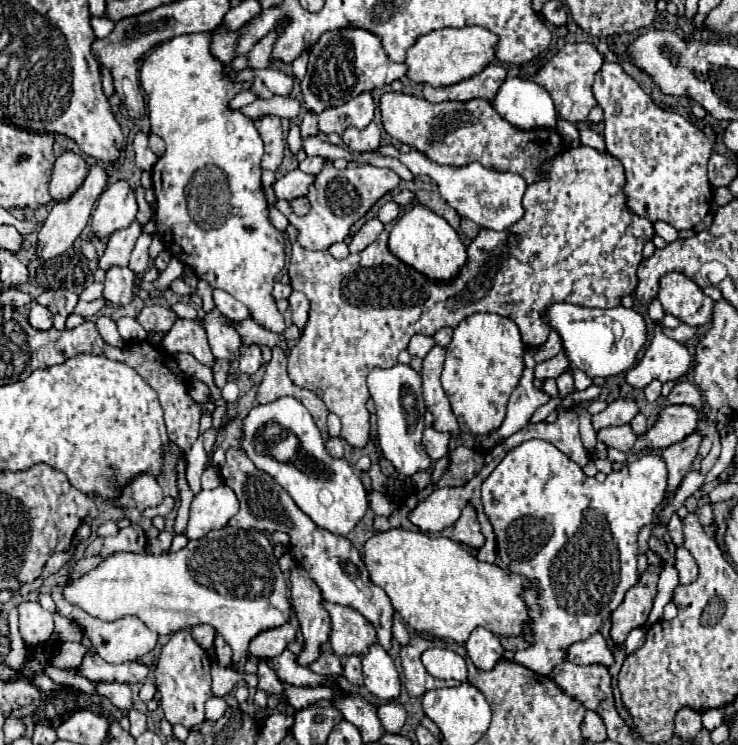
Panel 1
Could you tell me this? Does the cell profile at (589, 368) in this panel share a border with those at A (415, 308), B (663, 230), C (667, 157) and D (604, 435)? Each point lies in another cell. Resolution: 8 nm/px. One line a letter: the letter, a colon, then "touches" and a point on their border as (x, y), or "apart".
A: touches (575, 304)
B: apart
C: apart
D: apart

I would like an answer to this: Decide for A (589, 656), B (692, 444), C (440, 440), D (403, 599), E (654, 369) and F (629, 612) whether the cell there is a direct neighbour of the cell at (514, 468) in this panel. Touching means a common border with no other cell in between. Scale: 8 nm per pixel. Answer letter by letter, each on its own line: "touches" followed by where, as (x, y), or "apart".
A: touches (578, 641)
B: touches (666, 473)
C: apart
D: touches (525, 603)
E: apart
F: touches (624, 596)

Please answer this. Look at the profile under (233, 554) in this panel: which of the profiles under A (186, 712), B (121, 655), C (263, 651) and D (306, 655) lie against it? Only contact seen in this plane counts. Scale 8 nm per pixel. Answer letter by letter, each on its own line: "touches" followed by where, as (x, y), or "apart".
A: touches (179, 631)
B: touches (104, 620)
C: touches (263, 631)
D: touches (288, 593)

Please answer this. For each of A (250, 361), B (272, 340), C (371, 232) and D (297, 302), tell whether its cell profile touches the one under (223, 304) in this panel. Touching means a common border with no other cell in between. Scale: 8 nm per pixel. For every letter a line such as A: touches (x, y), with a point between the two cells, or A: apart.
A: apart
B: touches (240, 320)
C: apart
D: apart

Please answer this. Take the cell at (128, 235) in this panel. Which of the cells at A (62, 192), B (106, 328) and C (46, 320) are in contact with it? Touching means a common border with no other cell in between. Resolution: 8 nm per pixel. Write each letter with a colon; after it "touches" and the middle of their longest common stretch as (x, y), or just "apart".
A: apart
B: apart
C: apart

